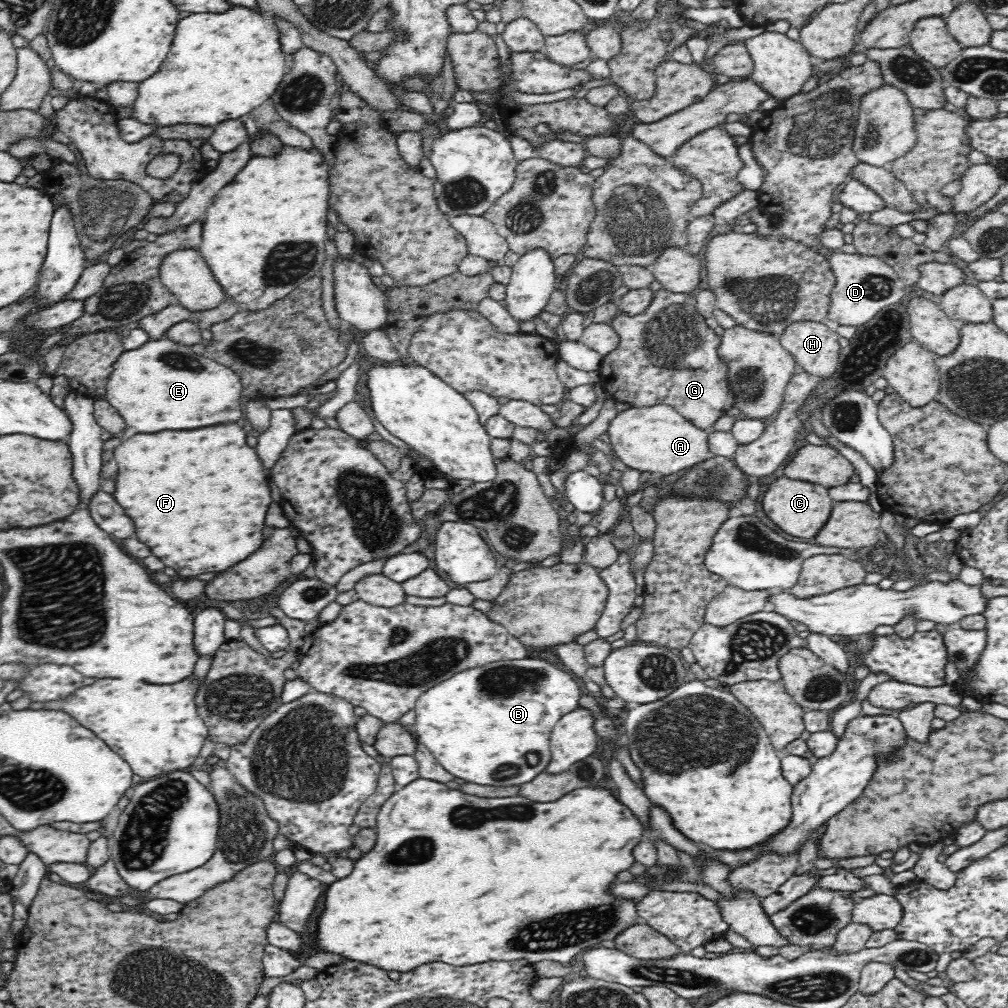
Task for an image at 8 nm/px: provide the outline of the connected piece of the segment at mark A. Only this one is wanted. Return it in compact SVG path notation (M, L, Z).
M666 404L647 408L630 407L608 424L608 438L616 456L627 466L640 472L668 476L709 460L709 432L685 420L677 410Z

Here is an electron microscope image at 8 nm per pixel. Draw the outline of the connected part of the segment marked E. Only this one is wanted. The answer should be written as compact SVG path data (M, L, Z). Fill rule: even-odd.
M160 338L145 342L138 350L123 352L113 364L105 399L134 432L190 430L241 420L243 386L239 376L225 364L196 354L192 347Z

